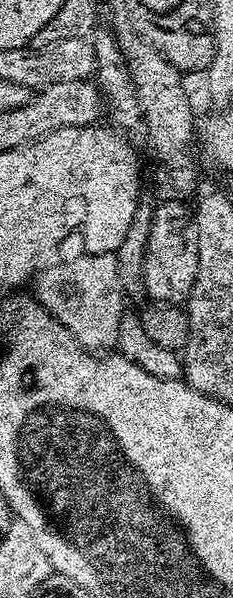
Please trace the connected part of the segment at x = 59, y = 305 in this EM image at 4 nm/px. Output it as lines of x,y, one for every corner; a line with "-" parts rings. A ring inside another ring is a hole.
87,253
83,258
71,257
67,261
71,269
51,269
43,282
35,289
34,300
46,309
75,336
75,342
88,351
107,351
119,340
119,324
123,321
123,288
125,282
119,276
119,259
114,253

